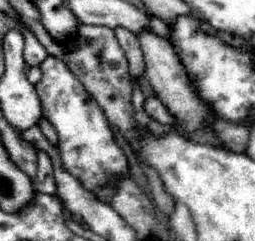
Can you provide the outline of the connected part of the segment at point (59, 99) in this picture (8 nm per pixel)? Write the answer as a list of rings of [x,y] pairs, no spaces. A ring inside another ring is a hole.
[[[47,56],[41,62],[43,78],[35,84],[37,96],[43,106],[43,116],[55,126],[59,134],[59,152],[63,166],[81,180],[85,188],[89,188],[97,198],[109,202],[113,190],[103,188],[103,184],[111,184],[115,176],[127,176],[127,158],[123,150],[115,144],[109,122],[99,108],[99,104],[85,92],[83,84],[77,82],[75,74],[61,64],[55,56]]]

